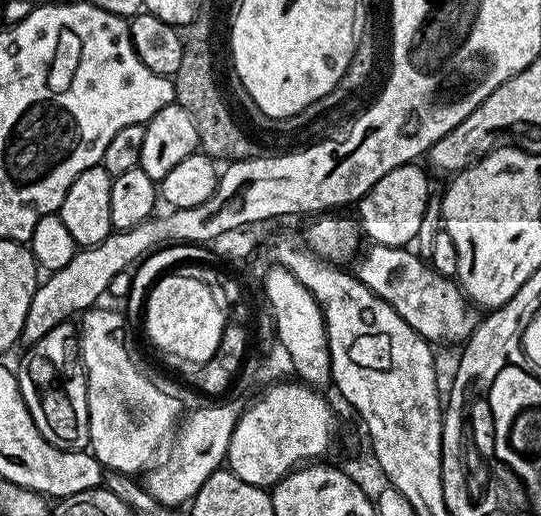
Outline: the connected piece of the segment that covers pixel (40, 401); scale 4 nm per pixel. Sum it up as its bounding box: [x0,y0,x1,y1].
[16,322,89,449]

